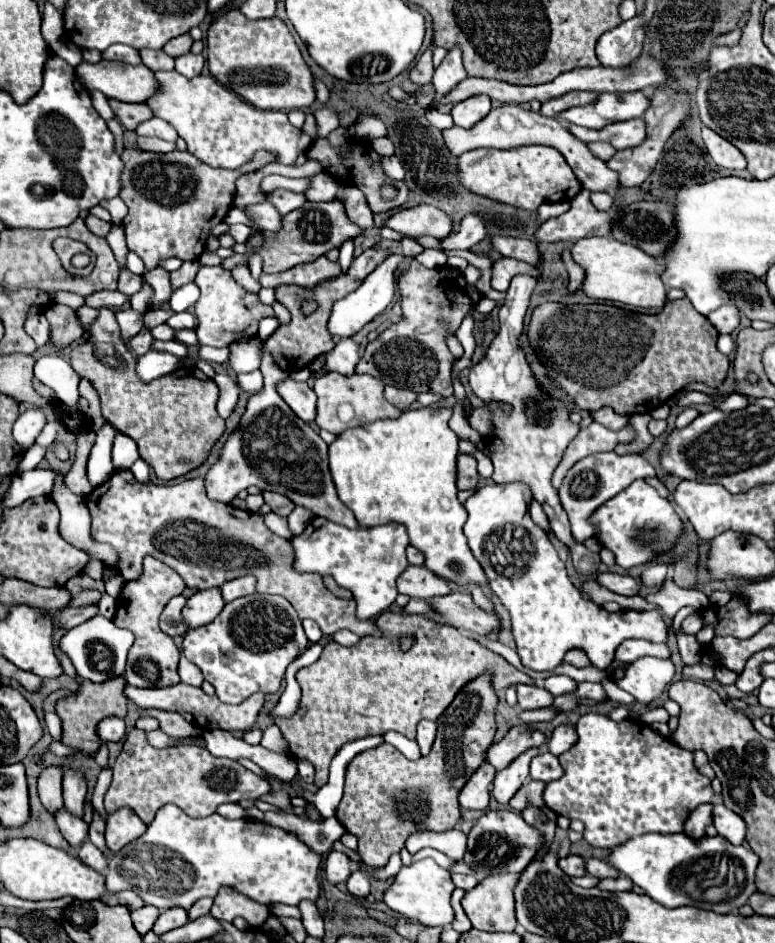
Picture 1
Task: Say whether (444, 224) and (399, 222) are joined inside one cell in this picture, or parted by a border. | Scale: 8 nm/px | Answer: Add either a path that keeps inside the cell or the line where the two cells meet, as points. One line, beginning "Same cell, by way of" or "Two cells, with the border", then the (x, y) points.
Same cell, by way of (421, 221)

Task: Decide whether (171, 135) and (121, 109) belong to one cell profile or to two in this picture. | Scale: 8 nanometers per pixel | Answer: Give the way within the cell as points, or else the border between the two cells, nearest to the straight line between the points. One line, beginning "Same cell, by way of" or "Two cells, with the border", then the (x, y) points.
Two cells, with the border (133, 133), (141, 122), (146, 122), (147, 120), (150, 120), (154, 117)

